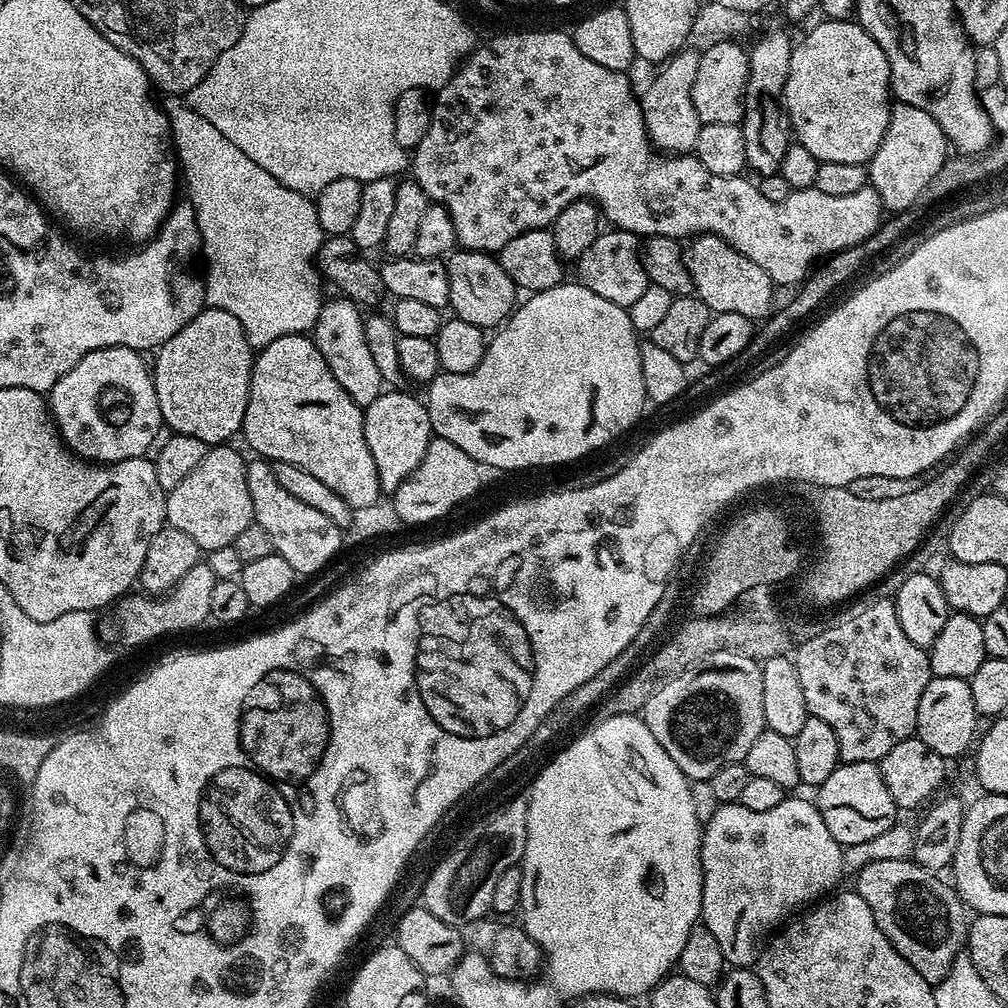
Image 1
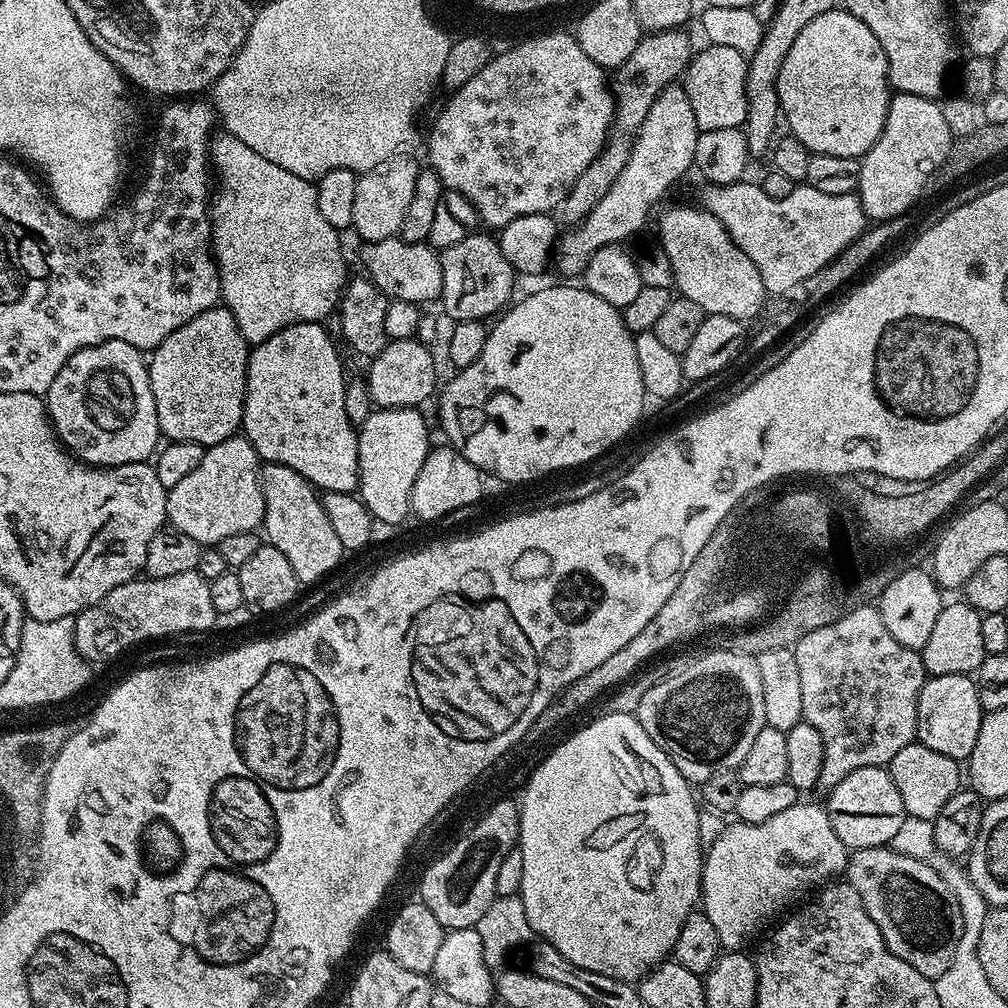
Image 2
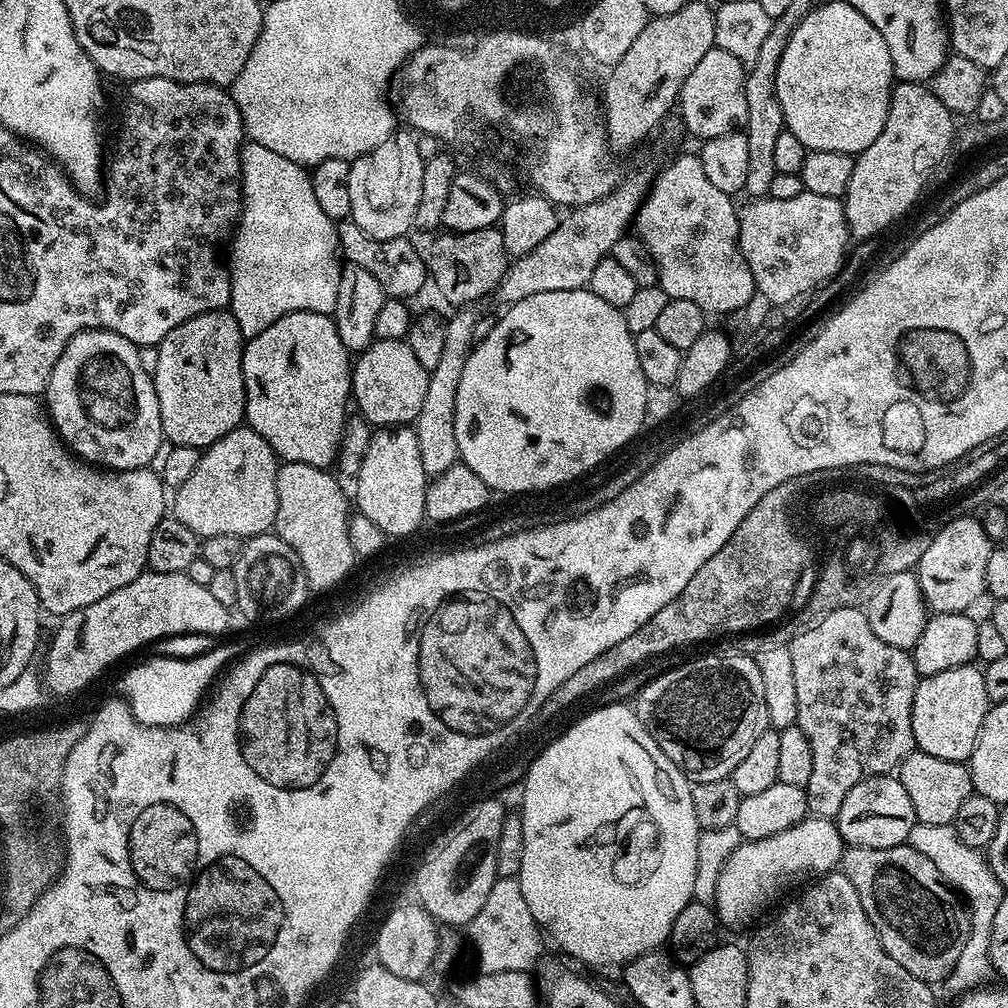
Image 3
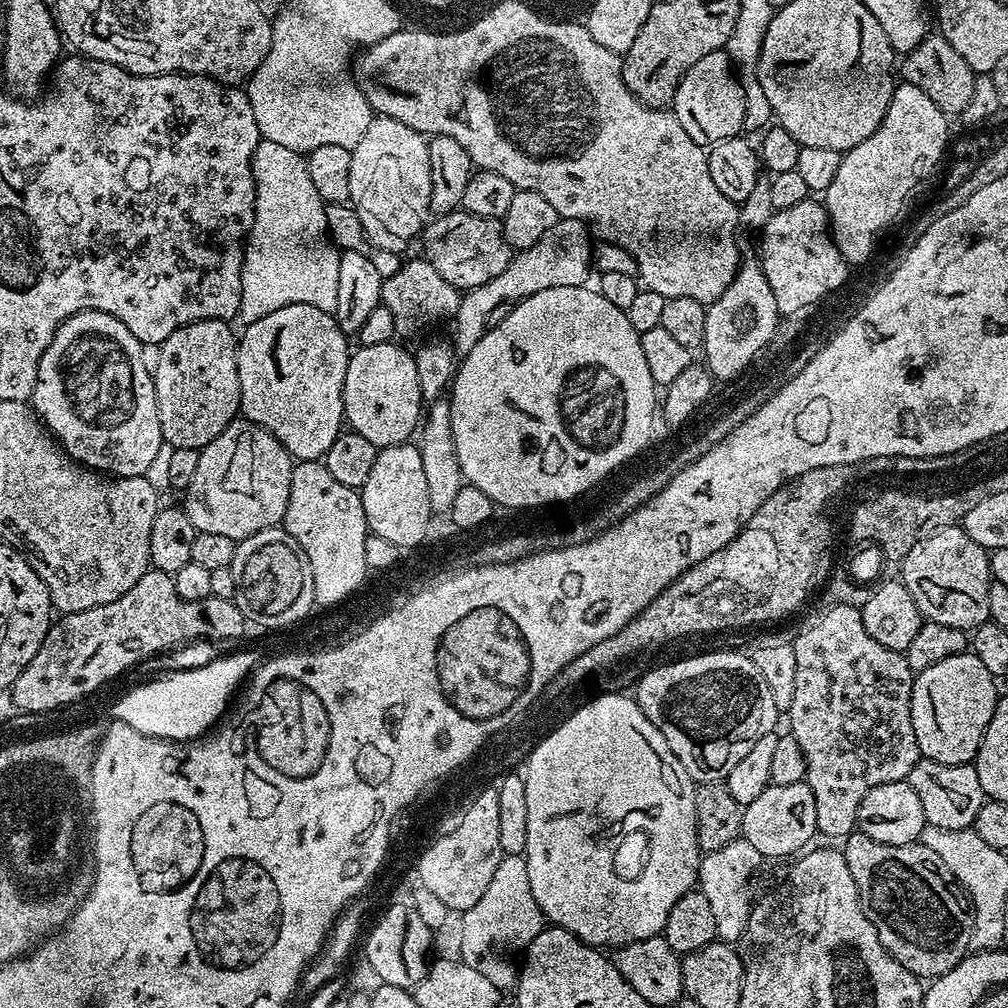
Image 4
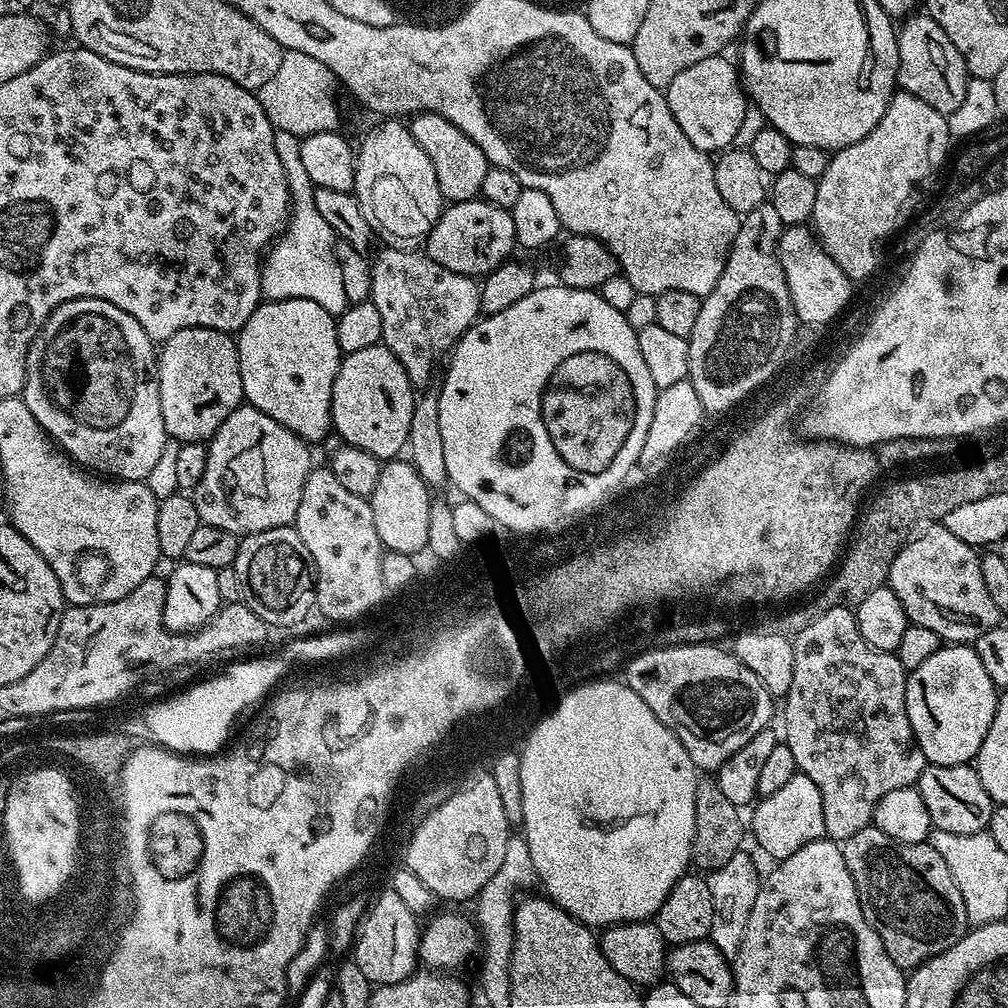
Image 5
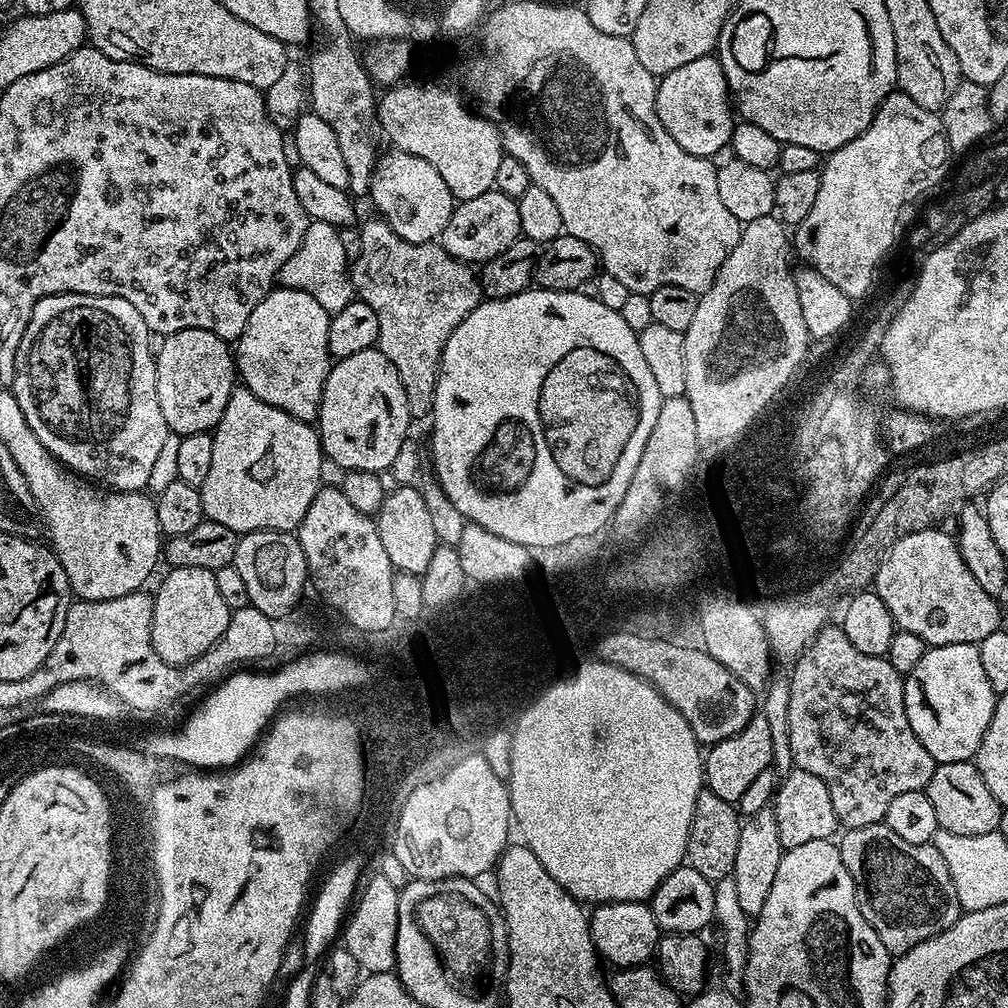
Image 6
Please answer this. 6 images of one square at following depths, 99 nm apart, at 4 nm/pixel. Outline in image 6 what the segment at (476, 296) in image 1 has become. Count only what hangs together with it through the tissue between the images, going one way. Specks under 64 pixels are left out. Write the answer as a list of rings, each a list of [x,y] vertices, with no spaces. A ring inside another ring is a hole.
[[[495,190],[459,201],[439,236],[439,245],[454,259],[469,266],[483,266],[490,258],[498,258],[498,254],[517,247],[521,239],[516,202]]]

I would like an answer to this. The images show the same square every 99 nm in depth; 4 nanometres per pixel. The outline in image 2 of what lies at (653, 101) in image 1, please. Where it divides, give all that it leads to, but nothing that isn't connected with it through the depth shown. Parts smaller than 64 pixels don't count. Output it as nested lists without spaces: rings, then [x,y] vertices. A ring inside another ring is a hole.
[[[679,83],[668,85],[658,98],[654,98],[654,106],[650,106],[646,122],[642,122],[636,131],[630,158],[626,166],[622,166],[622,174],[614,178],[614,186],[610,186],[606,198],[590,210],[582,223],[559,237],[554,264],[560,267],[562,275],[579,277],[592,255],[602,250],[602,246],[624,244],[635,232],[643,230],[652,207],[687,174],[688,168],[690,172],[693,167],[694,149],[698,146],[700,134],[686,90]]]

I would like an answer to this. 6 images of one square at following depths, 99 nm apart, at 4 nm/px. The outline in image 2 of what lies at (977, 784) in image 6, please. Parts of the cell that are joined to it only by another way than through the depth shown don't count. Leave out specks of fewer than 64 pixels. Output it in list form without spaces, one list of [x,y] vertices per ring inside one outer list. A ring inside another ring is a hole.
[[[919,742],[902,746],[886,767],[894,786],[898,786],[898,794],[902,794],[905,813],[914,818],[935,820],[938,814],[942,814],[942,806],[946,806],[946,802],[950,802],[950,798],[962,788],[961,761],[946,758],[946,754],[938,754],[938,750],[930,750],[930,746]]]

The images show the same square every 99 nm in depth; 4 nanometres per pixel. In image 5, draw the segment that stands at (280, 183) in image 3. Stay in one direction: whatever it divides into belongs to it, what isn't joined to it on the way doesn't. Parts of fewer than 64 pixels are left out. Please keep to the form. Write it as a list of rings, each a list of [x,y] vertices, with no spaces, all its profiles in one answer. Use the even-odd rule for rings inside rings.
[[[276,131],[274,150],[278,152],[278,162],[286,174],[288,193],[292,196],[290,215],[283,232],[267,249],[260,270],[260,291],[265,301],[306,298],[318,302],[333,318],[347,310],[349,302],[342,286],[342,266],[336,257],[338,243],[334,230],[322,219],[322,214],[314,206],[316,188],[310,182],[310,174],[302,163],[301,137],[292,133]]]

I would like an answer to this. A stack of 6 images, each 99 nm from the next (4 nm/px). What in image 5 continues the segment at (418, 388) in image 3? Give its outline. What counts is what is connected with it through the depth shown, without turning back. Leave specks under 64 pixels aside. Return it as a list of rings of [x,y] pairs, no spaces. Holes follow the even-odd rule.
[[[384,344],[366,346],[366,350],[347,353],[340,361],[340,369],[334,378],[332,391],[332,426],[335,435],[340,435],[343,443],[360,447],[376,456],[381,462],[399,457],[405,451],[408,442],[410,418],[414,414],[417,399],[417,393],[402,363]]]

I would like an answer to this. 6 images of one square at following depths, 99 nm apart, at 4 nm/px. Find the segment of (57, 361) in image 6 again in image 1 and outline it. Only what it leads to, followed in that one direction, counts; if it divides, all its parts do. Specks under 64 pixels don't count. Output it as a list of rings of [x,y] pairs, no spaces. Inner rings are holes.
[[[99,348],[83,356],[78,362],[78,366],[74,366],[74,370],[70,370],[66,374],[62,374],[62,378],[58,378],[58,382],[54,385],[50,393],[50,411],[53,420],[56,421],[57,428],[60,430],[60,436],[64,439],[65,445],[71,448],[77,456],[89,462],[117,464],[120,460],[129,460],[135,456],[143,457],[147,453],[144,451],[148,447],[151,449],[157,443],[156,435],[159,434],[160,428],[162,429],[160,411],[158,410],[158,394],[154,390],[154,382],[152,381],[152,373],[149,365],[144,365],[144,360],[140,356],[143,355],[134,348]]]

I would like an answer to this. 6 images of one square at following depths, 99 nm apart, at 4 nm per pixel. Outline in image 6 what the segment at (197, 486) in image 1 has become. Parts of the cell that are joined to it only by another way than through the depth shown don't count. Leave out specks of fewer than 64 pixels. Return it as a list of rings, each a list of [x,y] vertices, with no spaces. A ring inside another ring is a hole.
[[[237,386],[226,402],[226,410],[212,432],[214,455],[206,482],[199,488],[202,510],[207,519],[218,522],[237,534],[245,532],[290,532],[299,529],[306,510],[322,486],[320,473],[326,457],[320,446],[319,431],[309,421],[299,420],[270,402],[262,402],[249,388]]]

